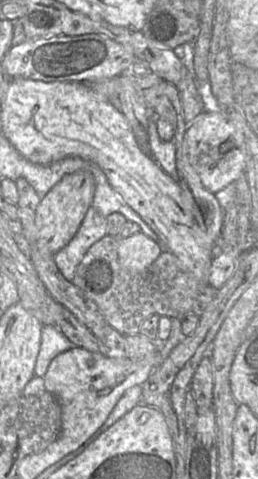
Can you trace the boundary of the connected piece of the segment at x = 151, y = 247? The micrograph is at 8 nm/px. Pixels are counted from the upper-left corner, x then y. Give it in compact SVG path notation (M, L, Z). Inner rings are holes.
M139 232L128 238L118 239L118 261L131 274L147 270L163 252L160 244Z

